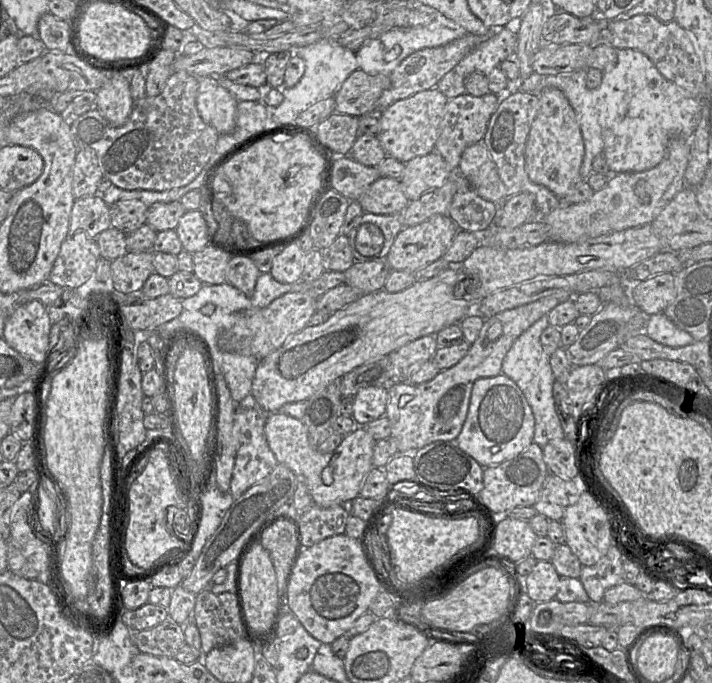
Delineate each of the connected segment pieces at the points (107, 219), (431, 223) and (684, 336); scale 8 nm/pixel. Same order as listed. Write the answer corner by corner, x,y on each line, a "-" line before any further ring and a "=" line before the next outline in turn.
101,195
75,200
70,214
69,237
76,232
85,232
88,237
96,238
109,227
111,227
110,205
=
434,215
415,226
403,227
387,255
387,261
391,269
414,273
442,258
451,246
458,230
457,225
448,215
=
663,312
646,319
644,332
652,340
669,347
683,347
694,342
692,335
678,328

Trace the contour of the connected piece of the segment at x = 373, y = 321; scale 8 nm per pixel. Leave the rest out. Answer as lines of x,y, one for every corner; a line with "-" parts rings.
450,265
435,277
415,281
401,292
381,289
361,295
334,312
326,322
307,325
259,361
251,391
257,405
268,412
277,412
286,403
306,401
356,367
387,356
420,337
436,335
442,329
460,323
478,303
454,296
456,284
466,278
461,265

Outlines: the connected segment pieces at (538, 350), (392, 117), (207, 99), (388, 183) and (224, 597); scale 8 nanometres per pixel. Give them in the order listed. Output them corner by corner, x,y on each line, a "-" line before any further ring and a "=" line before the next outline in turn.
544,315
524,331
513,343
502,362
502,374
513,380
524,394
530,405
534,419
533,442
544,447
553,439
563,439
564,432
555,411
553,384
555,377
549,357
540,342
542,332
549,326
548,315
=
434,87
398,100
383,112
378,113
380,115
380,132
377,137
387,156
407,163
415,157
435,151
439,126
448,100
440,90
=
198,77
197,109
203,121
219,134
231,133
236,126
239,101
216,77
=
383,176
371,184
357,201
365,213
382,215
402,213
410,202
399,180
=
204,589
196,595
192,620
196,624
202,645
202,656
216,647
226,646
243,638
243,629
239,617
239,601
235,592
214,594

